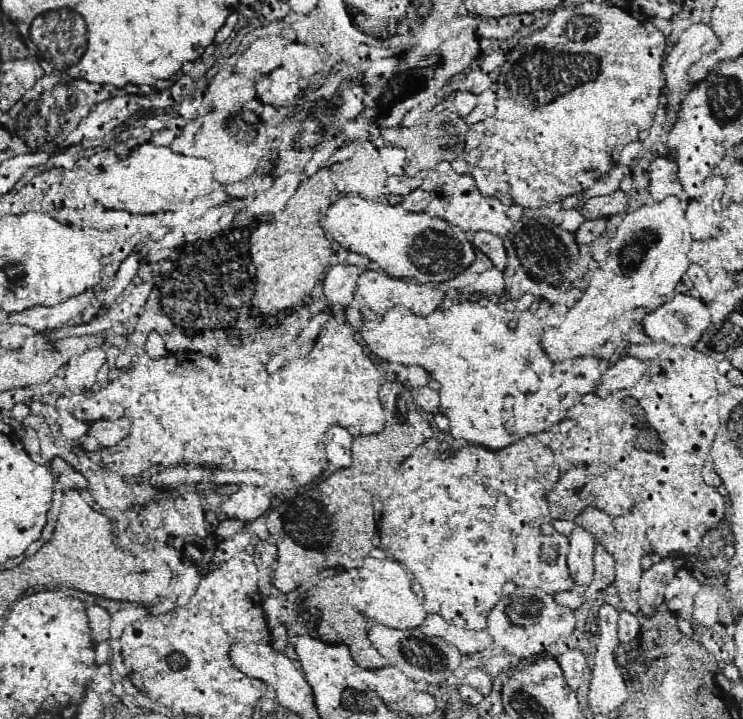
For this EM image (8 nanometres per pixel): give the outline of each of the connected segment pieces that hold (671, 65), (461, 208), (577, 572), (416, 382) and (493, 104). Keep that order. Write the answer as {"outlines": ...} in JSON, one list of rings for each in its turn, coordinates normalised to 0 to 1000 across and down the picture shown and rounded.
{"outlines":[[[[938,33],[919,45],[919,50],[892,86],[892,108],[898,125],[911,128],[922,114],[927,92],[933,92],[938,83],[949,78],[960,78],[968,70],[968,64],[970,64],[968,53],[952,33]]],[[[591,228],[585,236],[591,239],[591,259],[588,259],[585,270],[580,273],[577,287],[572,289],[580,300],[594,303],[602,312],[615,314],[615,317],[620,317],[623,323],[631,323],[631,325],[650,320],[650,323],[661,323],[661,325],[669,325],[669,328],[680,328],[688,320],[688,309],[680,300],[680,287],[666,275],[647,273],[642,267],[639,256],[637,256],[634,242],[618,245],[607,236],[604,228]]],[[[777,734],[771,740],[766,790],[774,809],[769,823],[777,823],[779,829],[785,829],[801,801],[801,751],[785,734]]],[[[556,509],[556,512],[550,512],[550,531],[559,540],[569,540],[569,537],[575,537],[580,531],[580,523],[569,509]]],[[[666,117],[653,125],[647,134],[645,134],[645,142],[642,142],[642,150],[626,164],[631,175],[642,172],[642,170],[653,170],[655,164],[661,164],[666,159],[666,150],[669,150],[669,128],[666,128]]]]}

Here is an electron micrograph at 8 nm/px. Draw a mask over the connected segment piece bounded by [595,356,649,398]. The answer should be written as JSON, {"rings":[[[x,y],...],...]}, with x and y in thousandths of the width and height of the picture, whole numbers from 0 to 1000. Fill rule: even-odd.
{"rings":[[[838,495],[812,520],[812,526],[809,526],[809,531],[806,531],[801,545],[806,548],[806,554],[817,554],[822,548],[830,548],[836,542],[844,542],[844,540],[855,537],[871,520],[873,520],[871,506],[865,506],[857,498]]]}

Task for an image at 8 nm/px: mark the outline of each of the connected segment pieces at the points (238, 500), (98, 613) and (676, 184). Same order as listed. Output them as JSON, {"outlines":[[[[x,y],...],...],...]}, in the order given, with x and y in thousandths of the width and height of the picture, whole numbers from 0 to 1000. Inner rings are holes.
{"outlines":[[[[322,679],[300,701],[297,712],[306,720],[324,723],[330,729],[343,726],[362,707],[362,690],[354,679]]],[[[117,843],[117,854],[122,860],[122,887],[128,887],[128,898],[131,898],[144,890],[147,851],[136,843]]],[[[890,217],[876,225],[873,264],[876,264],[876,275],[882,281],[892,281],[900,273],[906,273],[906,275],[917,273],[917,253],[911,245],[911,228],[906,220]]]]}

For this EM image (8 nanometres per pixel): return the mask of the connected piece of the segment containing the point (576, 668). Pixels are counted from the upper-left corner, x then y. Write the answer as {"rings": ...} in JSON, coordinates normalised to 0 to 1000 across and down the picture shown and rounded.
{"rings":[[[763,901],[752,912],[752,924],[758,926],[758,935],[760,935],[760,943],[763,943],[766,954],[769,954],[769,960],[777,960],[779,943],[790,932],[790,912],[787,912],[787,907],[782,901]]]}

